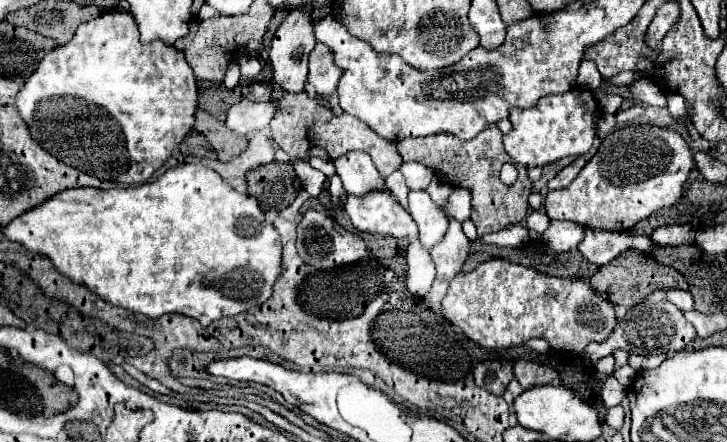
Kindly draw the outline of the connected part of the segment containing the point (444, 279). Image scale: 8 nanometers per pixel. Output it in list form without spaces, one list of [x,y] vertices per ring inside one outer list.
[[[451,216],[445,238],[435,248],[431,248],[431,256],[433,256],[435,268],[437,268],[435,284],[431,286],[431,292],[425,296],[431,304],[437,306],[441,302],[441,298],[447,292],[449,280],[457,272],[461,272],[461,266],[463,266],[467,254],[469,254],[469,240],[461,230],[461,222]]]

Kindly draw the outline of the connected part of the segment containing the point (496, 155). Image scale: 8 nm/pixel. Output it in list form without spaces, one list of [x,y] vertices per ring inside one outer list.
[[[493,124],[487,126],[479,136],[471,140],[461,140],[451,134],[433,134],[425,138],[403,138],[397,142],[397,150],[405,162],[421,162],[429,166],[439,176],[447,176],[453,186],[467,188],[473,196],[471,200],[471,220],[477,226],[479,236],[499,232],[513,224],[521,224],[527,218],[527,198],[531,194],[531,180],[527,178],[527,168],[517,166],[519,178],[515,186],[505,186],[499,180],[499,170],[505,162],[511,162],[503,150],[503,134]]]

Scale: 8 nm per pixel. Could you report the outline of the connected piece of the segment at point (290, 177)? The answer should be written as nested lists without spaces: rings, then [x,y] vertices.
[[[269,162],[247,172],[249,194],[259,200],[261,208],[287,208],[301,190],[293,164]]]

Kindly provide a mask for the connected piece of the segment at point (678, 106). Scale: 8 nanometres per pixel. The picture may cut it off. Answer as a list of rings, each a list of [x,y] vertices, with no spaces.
[[[667,94],[667,102],[669,102],[669,112],[673,114],[673,116],[679,116],[679,118],[683,118],[683,120],[687,120],[685,118],[685,98],[683,96],[679,96],[679,94]]]

